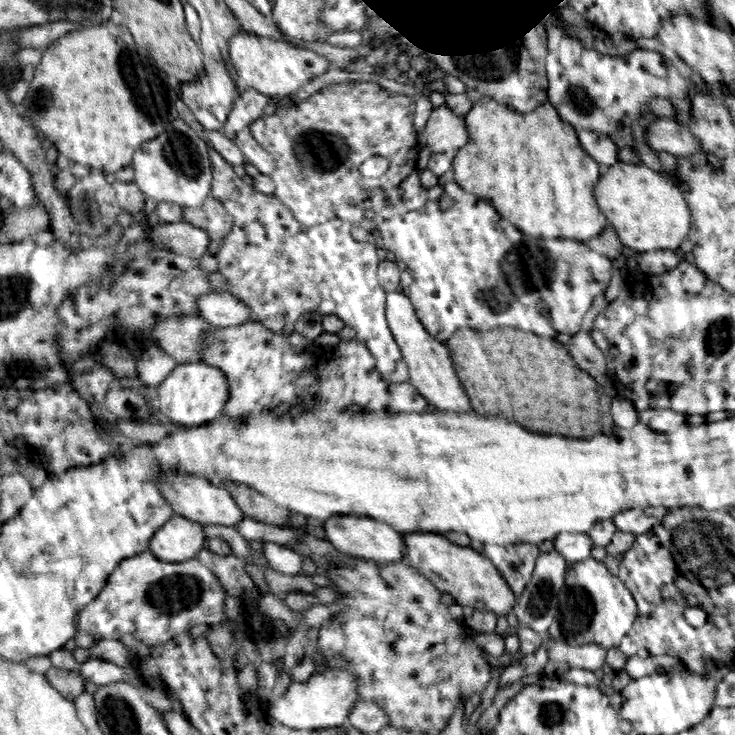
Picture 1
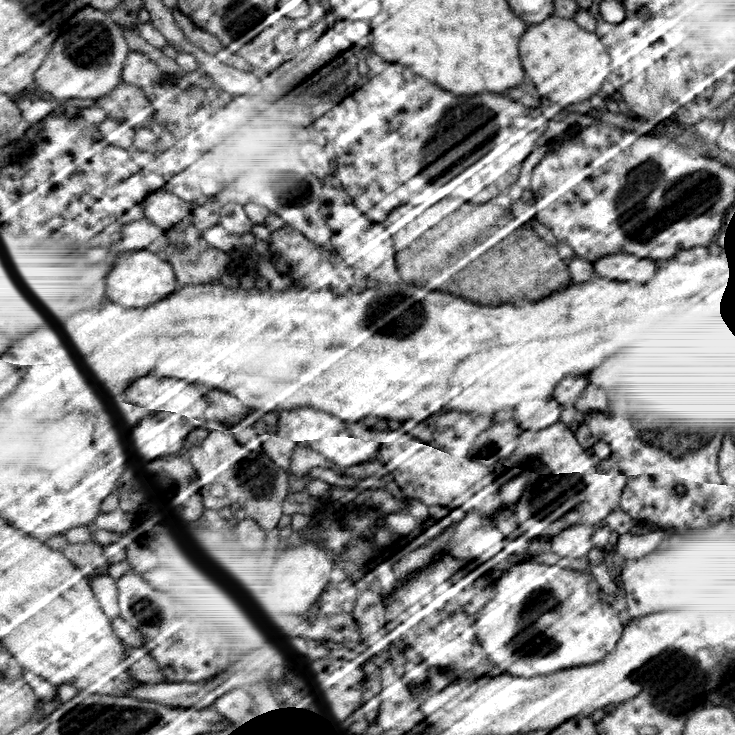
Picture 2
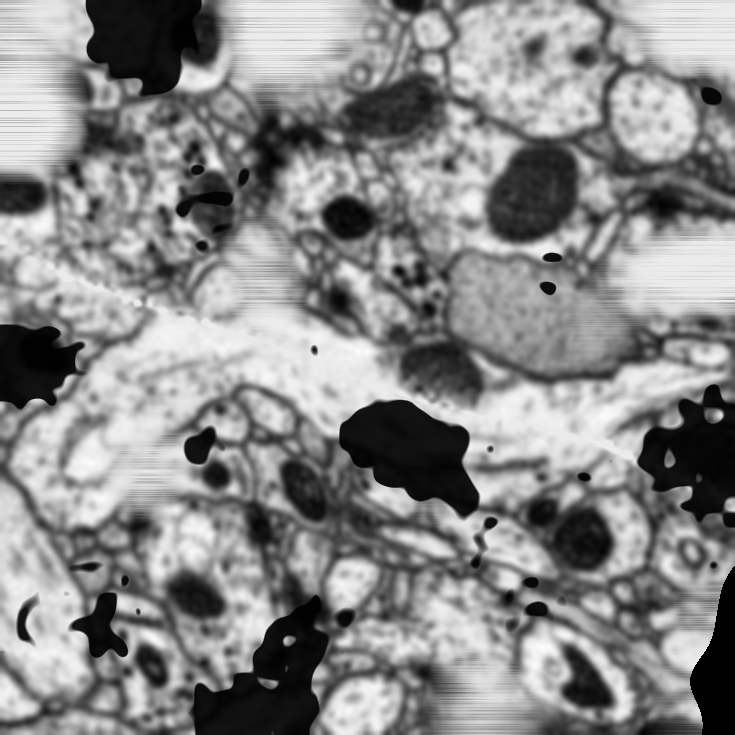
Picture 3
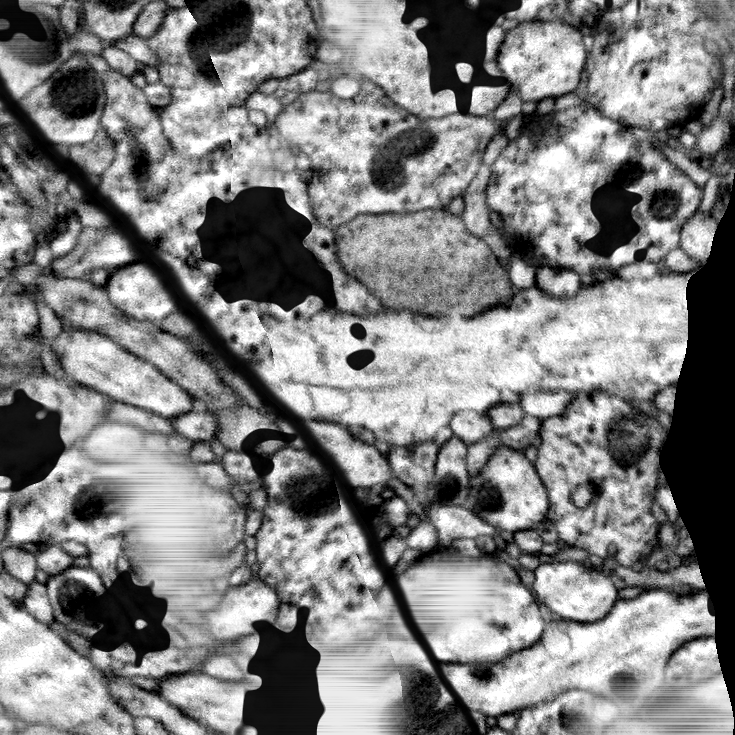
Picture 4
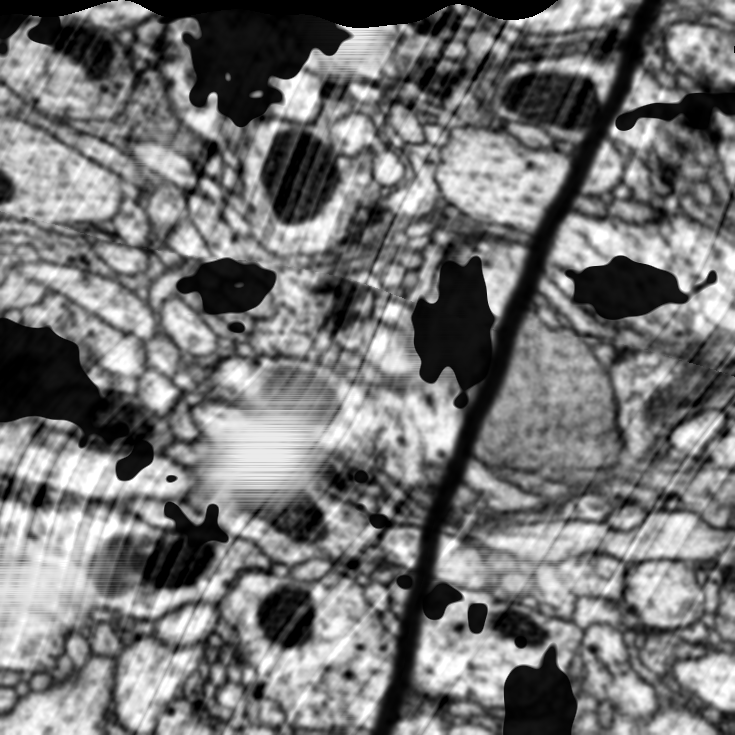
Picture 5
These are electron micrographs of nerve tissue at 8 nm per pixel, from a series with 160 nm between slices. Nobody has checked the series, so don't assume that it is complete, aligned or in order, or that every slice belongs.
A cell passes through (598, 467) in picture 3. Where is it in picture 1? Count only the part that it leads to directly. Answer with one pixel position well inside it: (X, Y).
(571, 547)

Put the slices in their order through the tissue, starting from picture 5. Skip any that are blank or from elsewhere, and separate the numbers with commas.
5, 4, 1, 2, 3

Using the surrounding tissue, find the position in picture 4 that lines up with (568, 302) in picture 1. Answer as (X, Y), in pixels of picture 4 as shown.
(463, 170)

